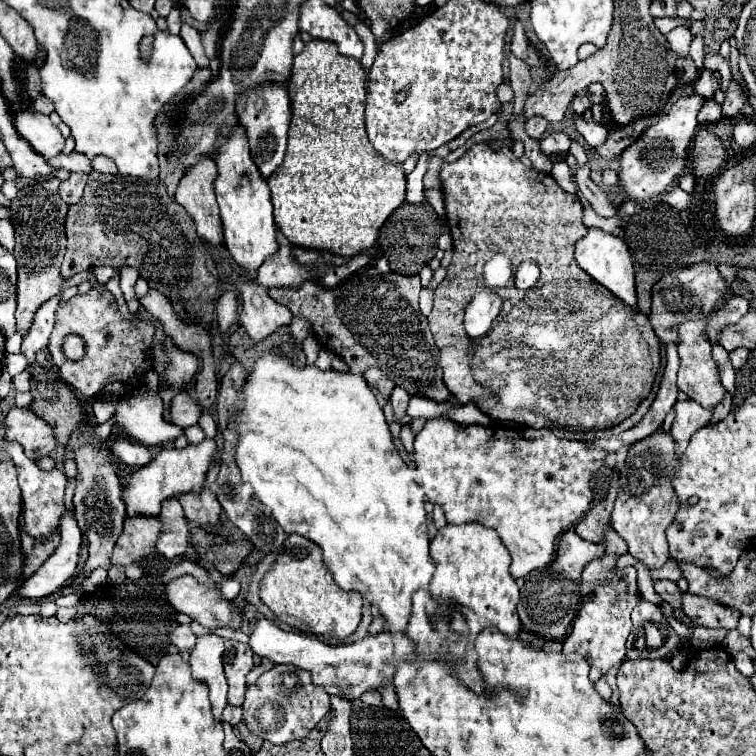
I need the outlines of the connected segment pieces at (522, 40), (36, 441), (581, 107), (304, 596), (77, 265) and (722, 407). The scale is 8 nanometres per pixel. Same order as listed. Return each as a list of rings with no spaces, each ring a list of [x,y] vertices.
[[[517,19],[515,23],[513,23],[513,37],[511,37],[511,51],[517,55],[517,57],[525,57],[525,51],[527,51],[527,45],[529,45],[529,41],[527,41],[527,37],[525,37],[525,31],[523,31],[523,23]]]
[[[13,407],[5,415],[5,439],[21,443],[25,449],[25,455],[31,459],[35,459],[37,455],[49,457],[49,453],[57,445],[55,433],[45,423],[45,419],[21,407]]]
[[[575,95],[573,101],[569,103],[569,107],[571,107],[577,115],[583,115],[583,113],[591,107],[591,103],[589,103],[589,99],[587,99],[585,95]]]
[[[289,535],[283,543],[283,553],[261,583],[261,601],[277,615],[279,621],[311,635],[327,639],[347,639],[355,633],[361,621],[363,601],[355,593],[335,587],[331,573],[323,563],[323,551],[313,541],[301,535]]]
[[[99,171],[89,173],[85,193],[79,203],[69,207],[65,219],[67,233],[67,251],[61,265],[63,277],[73,277],[75,273],[89,271],[97,265],[109,265],[121,269],[125,265],[135,267],[141,277],[147,279],[151,289],[163,293],[177,311],[179,319],[185,323],[209,325],[213,321],[215,301],[217,301],[217,269],[215,263],[197,235],[195,223],[189,213],[167,193],[167,187],[161,179],[137,179],[127,175],[105,175]]]
[[[727,391],[725,397],[723,397],[723,401],[713,409],[713,419],[715,419],[715,421],[725,419],[725,415],[731,411],[731,407],[733,407],[733,395]]]

